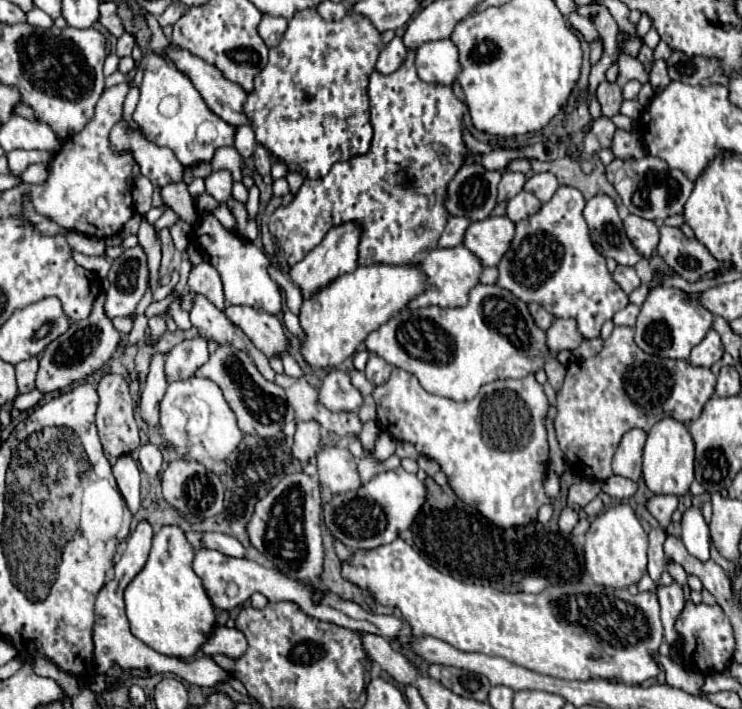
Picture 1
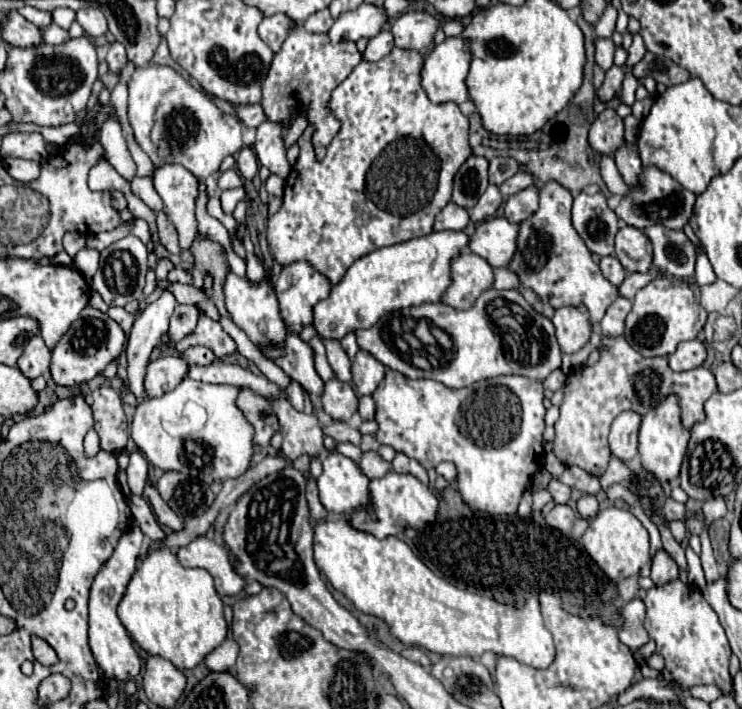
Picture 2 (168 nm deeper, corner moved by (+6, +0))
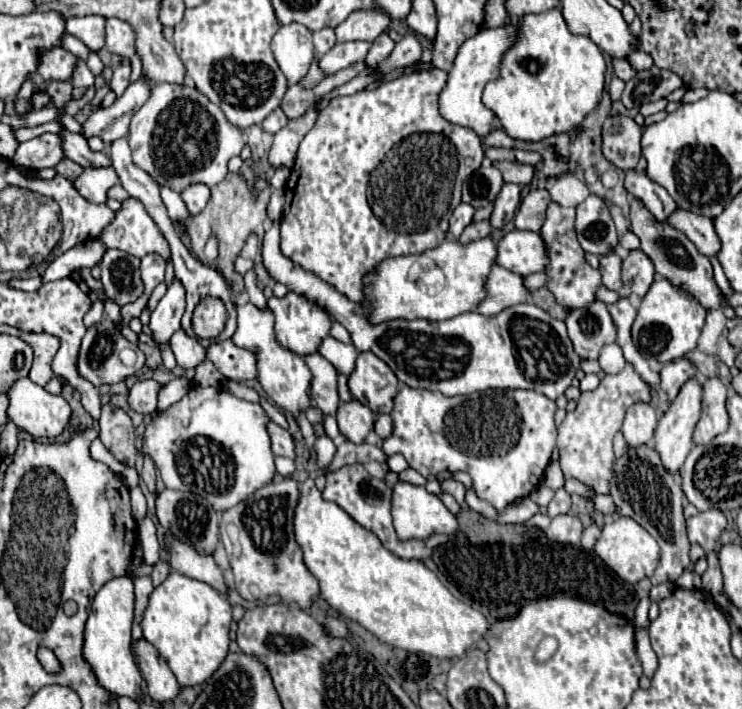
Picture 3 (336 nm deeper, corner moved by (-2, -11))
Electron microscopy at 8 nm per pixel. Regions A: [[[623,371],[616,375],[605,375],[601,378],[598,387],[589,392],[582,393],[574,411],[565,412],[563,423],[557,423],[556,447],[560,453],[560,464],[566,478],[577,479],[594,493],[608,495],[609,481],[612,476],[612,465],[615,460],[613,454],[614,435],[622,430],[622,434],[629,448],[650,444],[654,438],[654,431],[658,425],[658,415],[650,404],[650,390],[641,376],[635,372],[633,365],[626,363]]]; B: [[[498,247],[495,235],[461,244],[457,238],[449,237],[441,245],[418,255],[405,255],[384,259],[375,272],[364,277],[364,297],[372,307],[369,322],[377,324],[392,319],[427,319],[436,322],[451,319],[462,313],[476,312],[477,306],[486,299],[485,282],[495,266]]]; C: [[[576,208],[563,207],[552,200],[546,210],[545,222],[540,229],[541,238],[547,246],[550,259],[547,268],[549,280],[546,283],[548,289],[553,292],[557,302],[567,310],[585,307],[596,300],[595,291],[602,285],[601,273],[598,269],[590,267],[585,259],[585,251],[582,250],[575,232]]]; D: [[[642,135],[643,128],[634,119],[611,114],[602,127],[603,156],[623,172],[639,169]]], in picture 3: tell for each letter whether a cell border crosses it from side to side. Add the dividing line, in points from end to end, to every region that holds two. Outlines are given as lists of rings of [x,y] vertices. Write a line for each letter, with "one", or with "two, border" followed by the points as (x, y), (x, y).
A: two, border (649, 403), (642, 400), (635, 402), (625, 412), (621, 423), (622, 429)
B: one
C: one
D: one

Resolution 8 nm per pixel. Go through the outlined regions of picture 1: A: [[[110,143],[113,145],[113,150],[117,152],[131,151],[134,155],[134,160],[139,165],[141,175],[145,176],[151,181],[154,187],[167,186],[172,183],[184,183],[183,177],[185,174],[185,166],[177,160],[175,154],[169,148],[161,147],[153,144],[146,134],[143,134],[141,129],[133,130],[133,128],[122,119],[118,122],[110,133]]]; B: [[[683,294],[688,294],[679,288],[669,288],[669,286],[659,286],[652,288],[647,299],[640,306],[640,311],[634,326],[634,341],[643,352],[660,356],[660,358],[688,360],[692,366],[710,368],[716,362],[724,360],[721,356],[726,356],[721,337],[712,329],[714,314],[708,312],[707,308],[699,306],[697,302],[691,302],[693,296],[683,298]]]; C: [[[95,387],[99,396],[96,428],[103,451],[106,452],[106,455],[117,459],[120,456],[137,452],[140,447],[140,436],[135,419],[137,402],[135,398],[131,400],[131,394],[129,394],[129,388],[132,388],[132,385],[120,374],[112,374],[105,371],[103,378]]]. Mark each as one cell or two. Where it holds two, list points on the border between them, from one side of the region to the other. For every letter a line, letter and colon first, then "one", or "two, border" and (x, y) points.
A: one
B: two, border (711, 329), (690, 350), (688, 359)
C: one

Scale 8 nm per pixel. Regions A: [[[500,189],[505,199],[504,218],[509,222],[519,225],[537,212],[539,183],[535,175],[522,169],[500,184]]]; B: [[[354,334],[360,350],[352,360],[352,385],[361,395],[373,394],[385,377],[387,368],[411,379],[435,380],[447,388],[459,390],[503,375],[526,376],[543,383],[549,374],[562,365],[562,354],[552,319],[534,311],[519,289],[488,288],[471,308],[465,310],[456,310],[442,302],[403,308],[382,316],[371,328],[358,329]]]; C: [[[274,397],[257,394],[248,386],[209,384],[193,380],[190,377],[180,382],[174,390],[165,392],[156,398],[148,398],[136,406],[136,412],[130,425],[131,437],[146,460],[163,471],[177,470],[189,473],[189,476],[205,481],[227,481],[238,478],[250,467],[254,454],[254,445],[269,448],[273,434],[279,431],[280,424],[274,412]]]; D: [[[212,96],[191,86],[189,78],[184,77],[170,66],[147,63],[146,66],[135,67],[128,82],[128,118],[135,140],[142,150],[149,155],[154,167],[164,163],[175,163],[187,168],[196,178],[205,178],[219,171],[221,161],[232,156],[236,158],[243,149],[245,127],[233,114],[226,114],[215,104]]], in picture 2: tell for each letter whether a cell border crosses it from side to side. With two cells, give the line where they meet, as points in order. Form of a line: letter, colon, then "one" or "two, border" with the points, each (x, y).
A: two, border (538, 186), (533, 185), (521, 189), (505, 200)
B: two, border (360, 350), (364, 349), (386, 368)
C: two, border (239, 388), (235, 404), (253, 430), (252, 442), (254, 444)
D: one

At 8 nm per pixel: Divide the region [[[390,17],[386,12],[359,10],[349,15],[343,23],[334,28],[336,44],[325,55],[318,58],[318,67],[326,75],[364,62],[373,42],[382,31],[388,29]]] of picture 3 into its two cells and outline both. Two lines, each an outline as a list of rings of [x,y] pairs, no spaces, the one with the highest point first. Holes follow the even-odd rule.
[[[373,10],[355,11],[343,23],[334,28],[336,42],[373,42],[382,31],[388,29],[390,21],[390,17],[386,15],[386,12]]]
[[[366,41],[336,42],[335,46],[325,55],[317,57],[318,67],[325,73],[325,76],[337,74],[337,72],[347,69],[347,67],[364,62],[369,48],[370,42]]]

